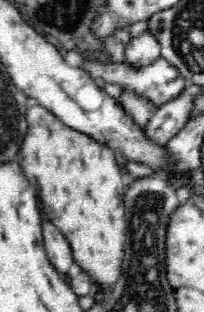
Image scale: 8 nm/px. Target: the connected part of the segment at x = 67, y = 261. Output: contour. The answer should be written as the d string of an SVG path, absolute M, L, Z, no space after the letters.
M51 221L42 222L42 235L51 264L59 274L71 274L75 270L75 262L65 235Z

